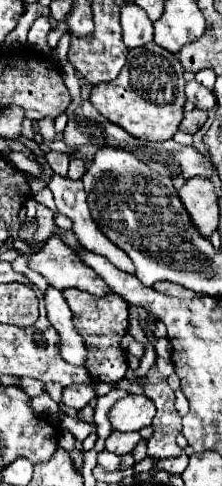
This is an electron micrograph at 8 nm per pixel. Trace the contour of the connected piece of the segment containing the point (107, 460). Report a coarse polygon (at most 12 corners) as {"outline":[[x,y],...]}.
{"outline":[[101,451],[97,463],[101,467],[117,467],[121,457],[111,455],[109,451]]}

